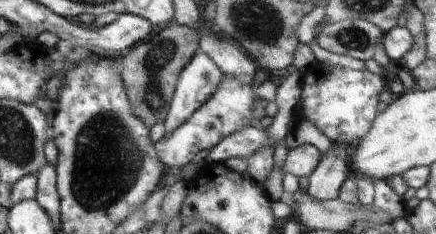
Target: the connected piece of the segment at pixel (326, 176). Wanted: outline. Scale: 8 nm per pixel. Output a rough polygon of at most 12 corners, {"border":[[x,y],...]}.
{"border":[[345,144],[322,154],[309,176],[311,199],[337,198],[352,174]]}

